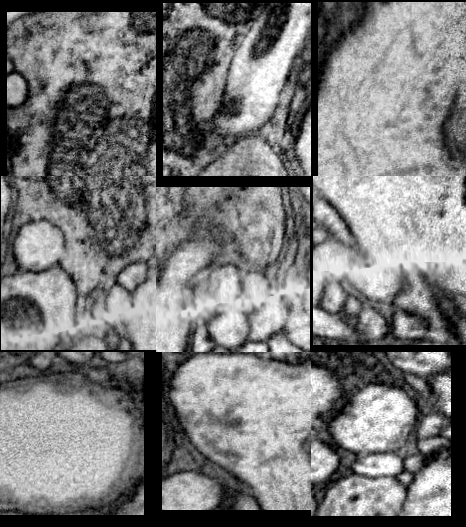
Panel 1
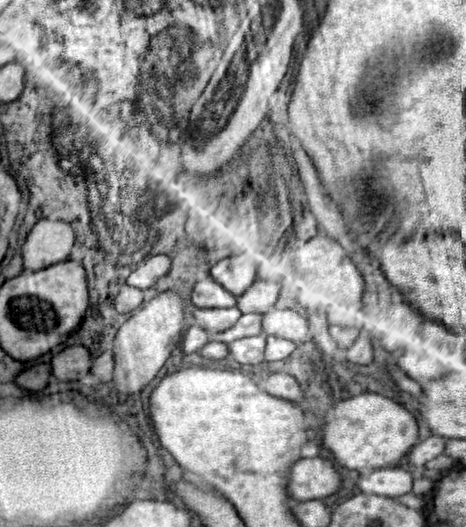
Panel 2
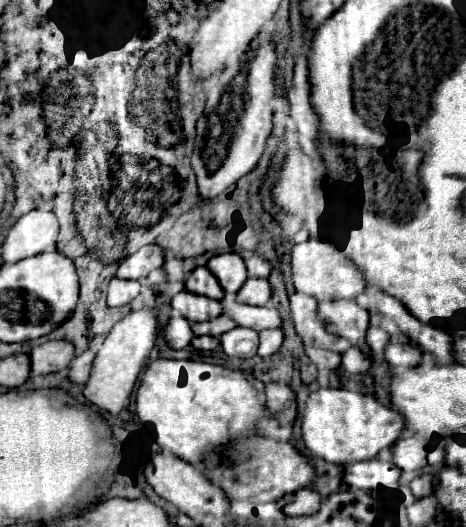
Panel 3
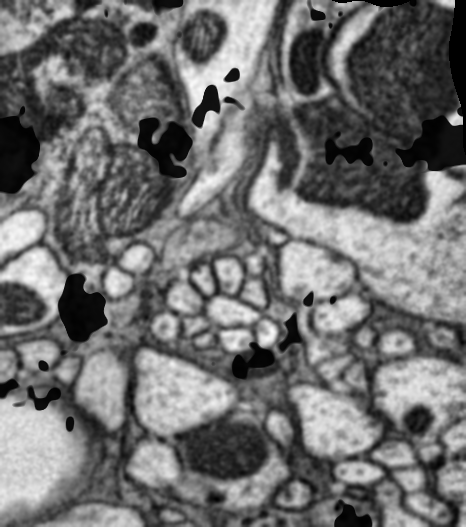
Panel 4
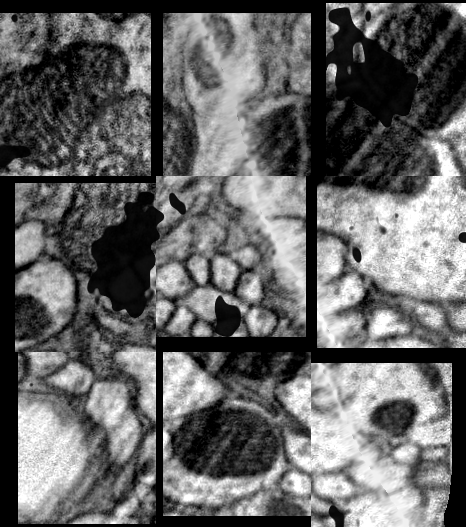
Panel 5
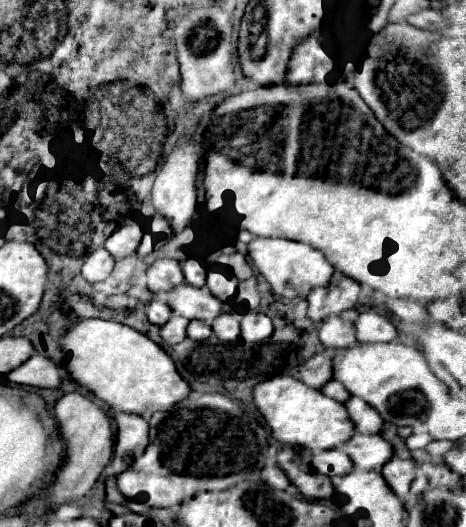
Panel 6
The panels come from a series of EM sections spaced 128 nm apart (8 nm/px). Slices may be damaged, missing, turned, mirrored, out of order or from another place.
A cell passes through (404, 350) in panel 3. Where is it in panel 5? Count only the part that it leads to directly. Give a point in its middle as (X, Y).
(383, 323)

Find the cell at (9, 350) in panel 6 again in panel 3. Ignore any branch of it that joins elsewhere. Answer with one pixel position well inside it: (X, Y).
(50, 357)

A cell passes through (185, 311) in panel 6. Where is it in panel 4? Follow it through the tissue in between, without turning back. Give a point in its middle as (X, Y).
(226, 311)

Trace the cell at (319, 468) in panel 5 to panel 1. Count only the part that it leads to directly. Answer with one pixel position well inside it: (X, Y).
(380, 418)

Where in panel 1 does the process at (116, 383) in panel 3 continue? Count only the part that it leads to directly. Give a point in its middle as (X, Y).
(156, 340)

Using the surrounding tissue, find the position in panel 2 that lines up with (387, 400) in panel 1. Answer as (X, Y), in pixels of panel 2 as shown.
(400, 417)

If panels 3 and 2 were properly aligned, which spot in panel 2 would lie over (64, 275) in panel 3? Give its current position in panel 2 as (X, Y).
(71, 279)

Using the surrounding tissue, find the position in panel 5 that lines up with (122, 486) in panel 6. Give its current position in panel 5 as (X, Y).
(143, 491)

